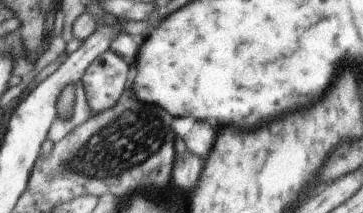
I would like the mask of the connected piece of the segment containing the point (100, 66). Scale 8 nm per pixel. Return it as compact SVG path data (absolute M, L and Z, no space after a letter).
M109 49L90 62L81 81L92 115L119 103L125 92L127 70L127 64Z

